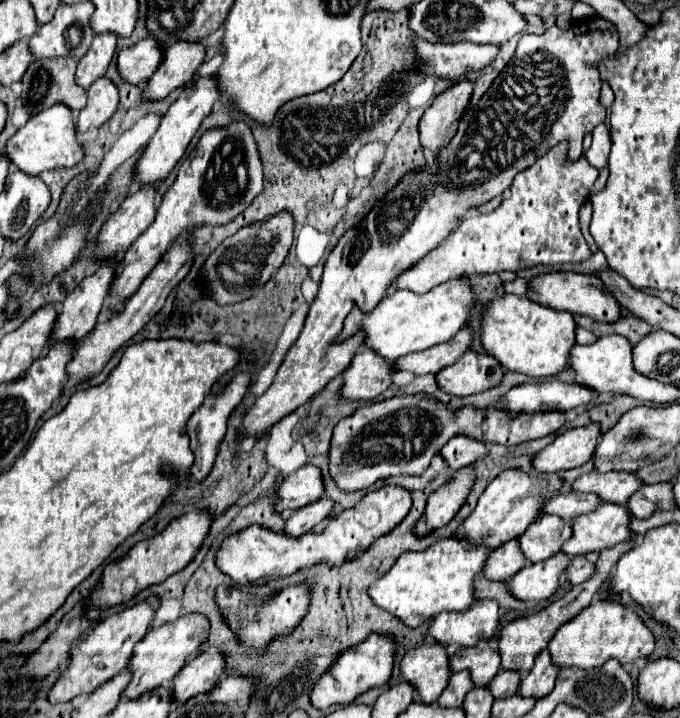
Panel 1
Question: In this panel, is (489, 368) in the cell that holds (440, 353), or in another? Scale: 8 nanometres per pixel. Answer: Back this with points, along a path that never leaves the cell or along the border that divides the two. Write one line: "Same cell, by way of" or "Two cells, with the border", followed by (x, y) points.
Two cells, with the border (435, 375), (437, 374), (437, 372), (443, 371), (443, 368), (450, 367), (451, 364), (454, 364), (467, 350), (470, 349)

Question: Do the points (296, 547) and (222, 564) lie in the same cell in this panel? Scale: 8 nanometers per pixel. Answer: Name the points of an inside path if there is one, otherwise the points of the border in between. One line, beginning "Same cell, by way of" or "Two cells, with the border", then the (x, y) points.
Same cell, by way of (290, 554)

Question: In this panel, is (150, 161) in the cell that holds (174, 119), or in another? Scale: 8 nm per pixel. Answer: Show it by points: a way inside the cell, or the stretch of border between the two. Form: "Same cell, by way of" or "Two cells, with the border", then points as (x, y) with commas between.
Same cell, by way of (160, 157)

